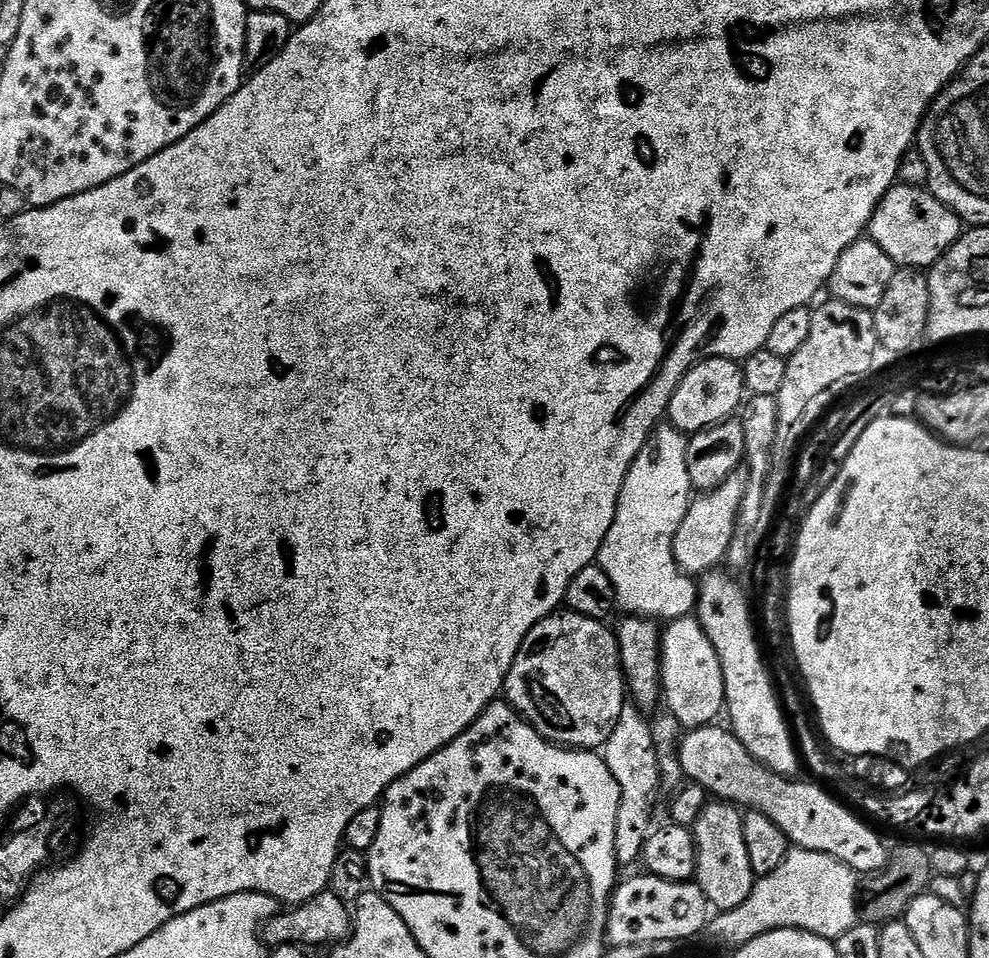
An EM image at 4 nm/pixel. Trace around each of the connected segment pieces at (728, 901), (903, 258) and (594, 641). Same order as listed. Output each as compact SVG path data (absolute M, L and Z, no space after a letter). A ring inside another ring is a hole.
M713 799L705 805L691 827L698 854L694 880L717 913L729 912L742 906L742 902L750 898L758 879L752 873L750 854L746 854L746 837L742 834L743 821L744 812L737 805L730 804L727 800Z
M901 182L892 185L868 223L867 235L900 268L927 270L946 254L950 246L962 235L962 221L927 187L916 187Z
M557 610L552 615L547 616L542 622L538 622L530 630L530 634L526 634L526 638L522 642L522 646L518 650L518 654L514 658L514 662L510 666L508 676L504 680L502 689L503 695L506 697L507 703L515 708L519 716L523 716L534 730L538 730L538 734L542 734L553 744L559 744L566 748L578 748L581 750L600 750L614 732L614 728L618 724L618 720L622 715L624 703L626 701L626 681L624 678L624 668L620 664L620 647L616 641L616 633L609 625L602 620L594 618L586 618L582 614L571 610Z

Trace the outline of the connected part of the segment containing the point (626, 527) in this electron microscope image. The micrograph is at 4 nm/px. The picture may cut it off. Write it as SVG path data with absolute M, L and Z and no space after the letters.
M671 426L657 427L648 437L646 446L642 446L638 458L634 458L626 474L614 522L600 547L599 566L606 570L606 578L614 582L619 611L629 616L647 616L657 622L664 622L669 618L695 613L697 581L687 576L674 558L674 534L678 534L678 526L682 526L682 518L686 518L686 510L694 496L686 466L688 441L689 437L685 433Z

